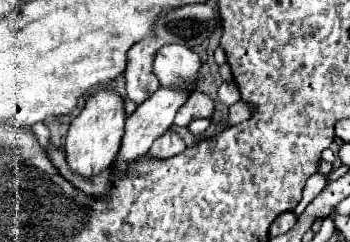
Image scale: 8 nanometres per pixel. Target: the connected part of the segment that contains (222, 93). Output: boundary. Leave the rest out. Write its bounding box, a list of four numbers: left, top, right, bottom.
[219,81,241,107]

